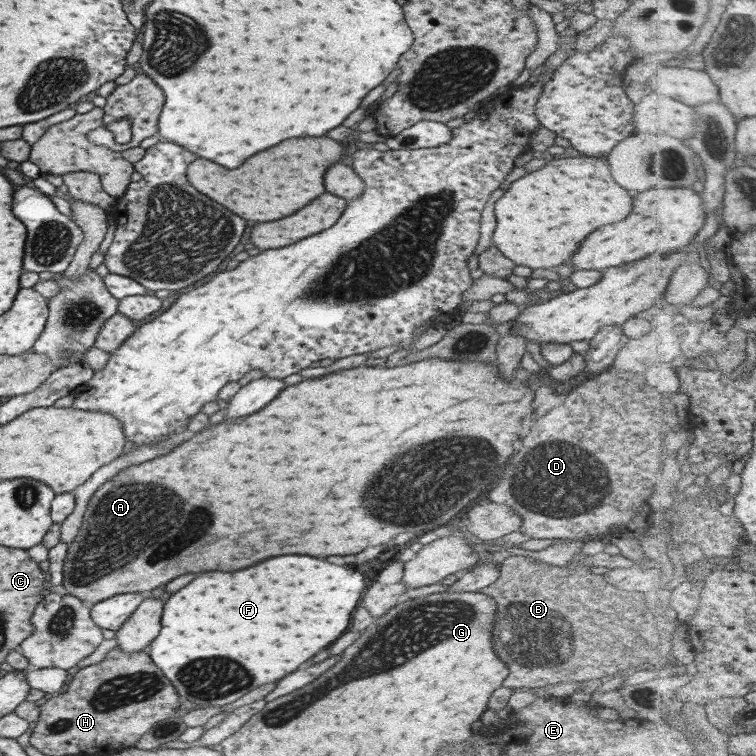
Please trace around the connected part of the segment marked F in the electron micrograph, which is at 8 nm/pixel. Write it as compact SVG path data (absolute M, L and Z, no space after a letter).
M285 554L267 558L233 574L205 572L165 600L161 632L149 642L146 651L177 690L183 704L196 708L223 707L261 684L283 678L339 638L349 626L351 612L363 590L365 582L359 572L311 556Z

